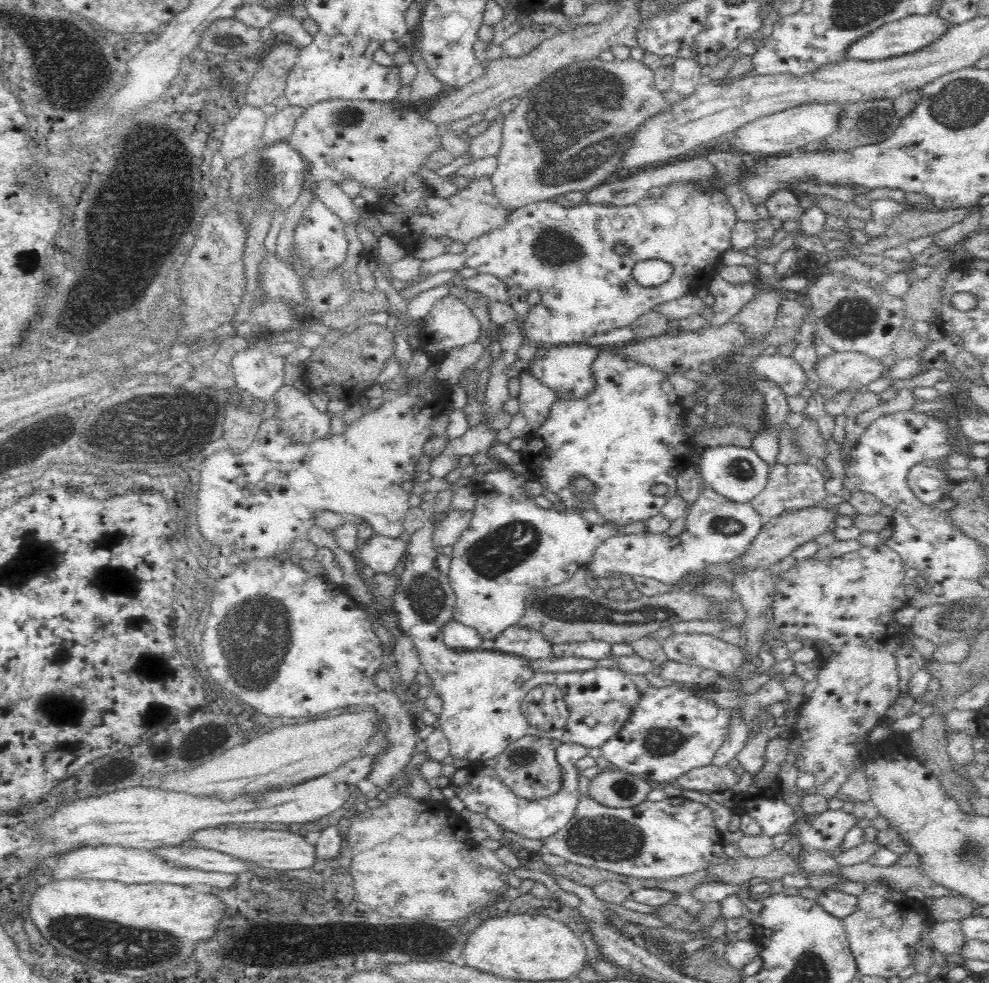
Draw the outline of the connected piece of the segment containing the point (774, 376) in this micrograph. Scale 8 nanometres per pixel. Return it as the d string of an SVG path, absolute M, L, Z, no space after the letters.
M780 353L774 356L759 355L753 358L753 368L758 375L776 382L787 396L799 396L806 386L806 374L792 356L782 356Z

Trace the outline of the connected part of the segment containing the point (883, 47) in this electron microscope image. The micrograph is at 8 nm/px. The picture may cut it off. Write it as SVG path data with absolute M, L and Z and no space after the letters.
M938 14L906 17L902 20L878 27L874 32L862 36L858 42L854 42L854 44L848 48L846 58L859 61L873 61L890 58L892 56L900 56L902 54L910 54L910 52L916 52L916 50L924 48L924 46L930 44L930 42L934 42L936 38L944 34L950 27L950 23L938 16Z

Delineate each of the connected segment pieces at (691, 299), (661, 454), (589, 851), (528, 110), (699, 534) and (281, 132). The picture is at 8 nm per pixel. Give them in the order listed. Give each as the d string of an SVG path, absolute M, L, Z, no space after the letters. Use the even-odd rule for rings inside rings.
M696 291L659 304L659 306L655 306L654 310L665 316L668 321L680 321L690 315L697 314L704 316L706 323L710 324L710 320L713 317L713 307L706 306L703 303L703 299L696 295Z
M621 345L615 347L606 347L602 350L601 354L596 358L594 364L592 364L592 373L596 380L596 389L584 399L560 399L557 395L557 402L550 409L548 418L544 420L544 424L540 428L530 430L527 434L527 438L530 439L528 446L524 450L520 450L521 461L529 469L530 473L537 482L539 482L544 488L550 492L554 492L560 498L562 504L566 508L574 508L574 488L569 484L573 477L582 475L590 482L596 485L596 491L593 492L593 508L596 512L599 512L606 522L613 522L621 526L626 524L632 524L633 522L646 521L648 518L652 518L660 513L660 509L672 496L677 494L677 476L682 473L686 468L692 466L691 454L695 444L688 443L688 438L684 437L684 425L679 424L682 419L685 420L687 410L683 406L683 398L678 397L674 386L668 379L668 374L649 366L648 364L639 364L629 358L623 358L619 354ZM664 484L668 487L668 491L665 495L655 496L651 492L651 488L654 485Z
M581 796L570 823L544 840L543 851L567 862L641 880L672 880L728 860L713 811L696 800L667 797L631 808L611 808Z
M599 58L592 60L584 60L584 62L576 62L561 68L552 75L547 76L540 84L532 87L519 100L518 105L505 116L504 128L502 130L502 144L497 154L498 164L496 170L491 176L492 185L494 185L494 193L498 195L500 203L508 209L517 209L536 201L554 200L555 196L564 195L566 192L590 191L590 188L597 187L604 182L608 182L614 178L614 173L618 169L618 164L622 162L622 153L628 149L635 133L638 133L640 124L644 124L648 118L664 112L670 102L662 95L662 92L655 89L655 71L644 65L640 60L629 58L626 60L614 60L605 62Z
M706 483L700 496L691 504L686 512L684 530L677 537L669 538L666 533L637 533L632 535L613 536L604 540L594 549L592 560L586 565L596 578L608 577L610 574L630 574L654 578L664 584L677 584L686 573L700 571L710 564L738 564L740 556L744 556L746 548L762 530L766 519L758 514L751 503L739 503L718 494Z
M288 105L270 116L267 116L265 124L264 138L259 147L276 144L276 142L289 142L295 128L296 120L304 112L301 106Z

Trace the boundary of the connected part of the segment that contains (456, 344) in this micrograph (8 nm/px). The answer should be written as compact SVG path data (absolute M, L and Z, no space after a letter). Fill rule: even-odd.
M446 295L438 300L432 310L422 319L424 319L424 328L422 332L419 332L420 340L422 340L420 349L426 353L434 367L439 367L452 348L461 348L467 344L476 343L481 335L482 326L478 318L462 299L454 295ZM428 334L430 334L430 340L428 340Z

